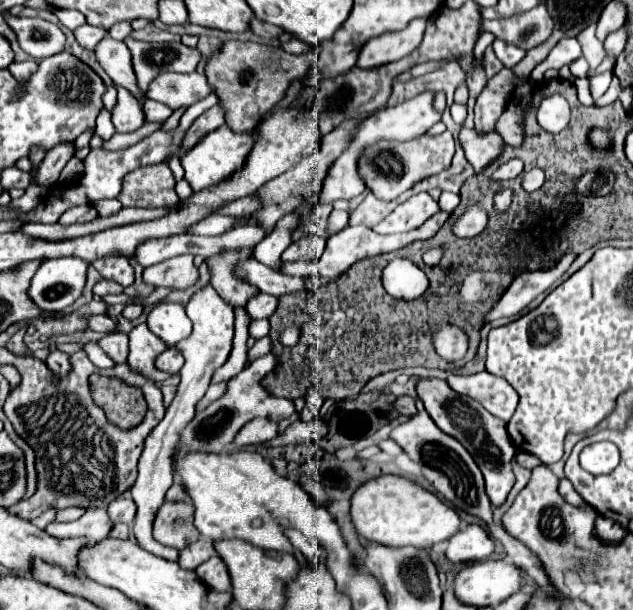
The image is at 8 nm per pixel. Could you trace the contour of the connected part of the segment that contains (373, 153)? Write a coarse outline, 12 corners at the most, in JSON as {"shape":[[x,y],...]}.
{"shape":[[454,138],[380,140],[358,174],[380,200],[450,166]]}

